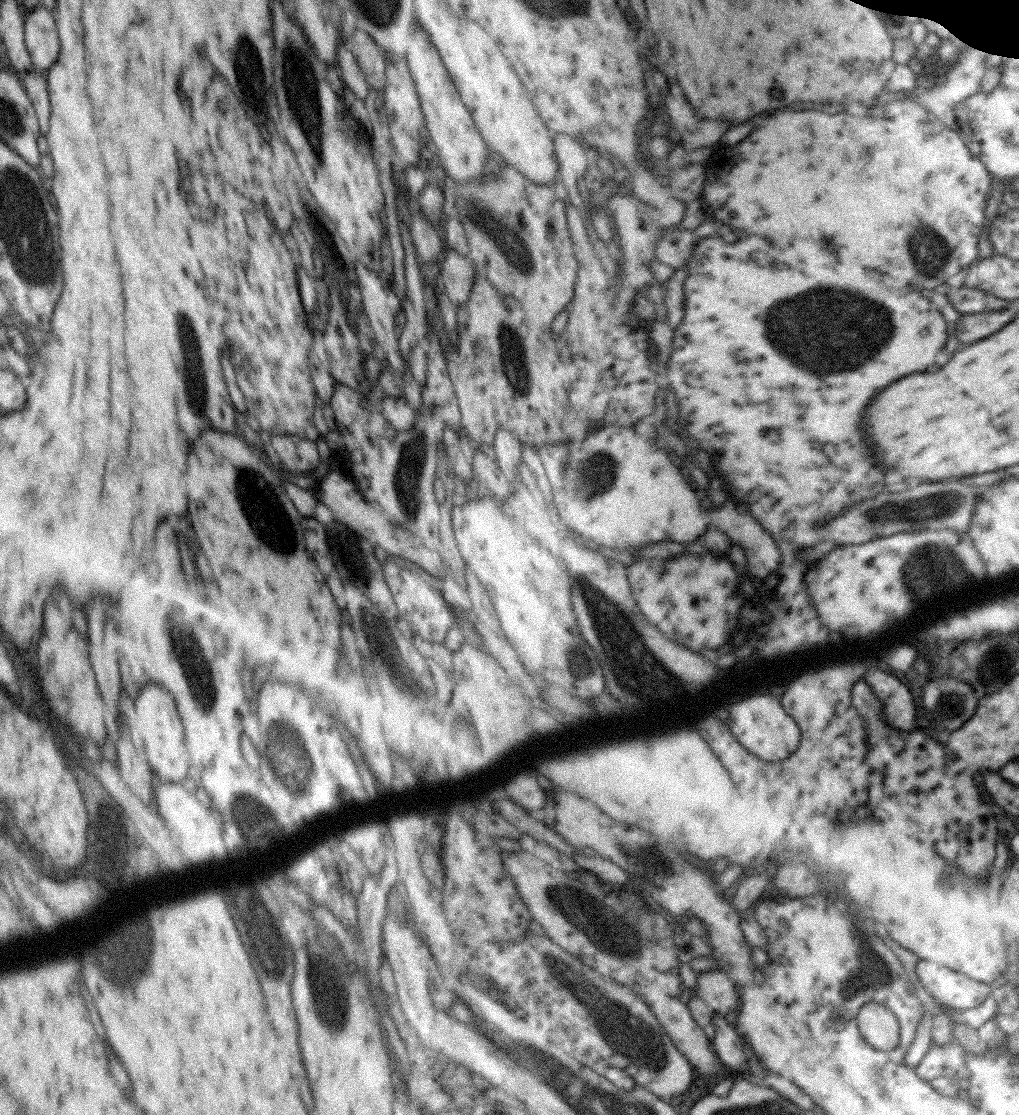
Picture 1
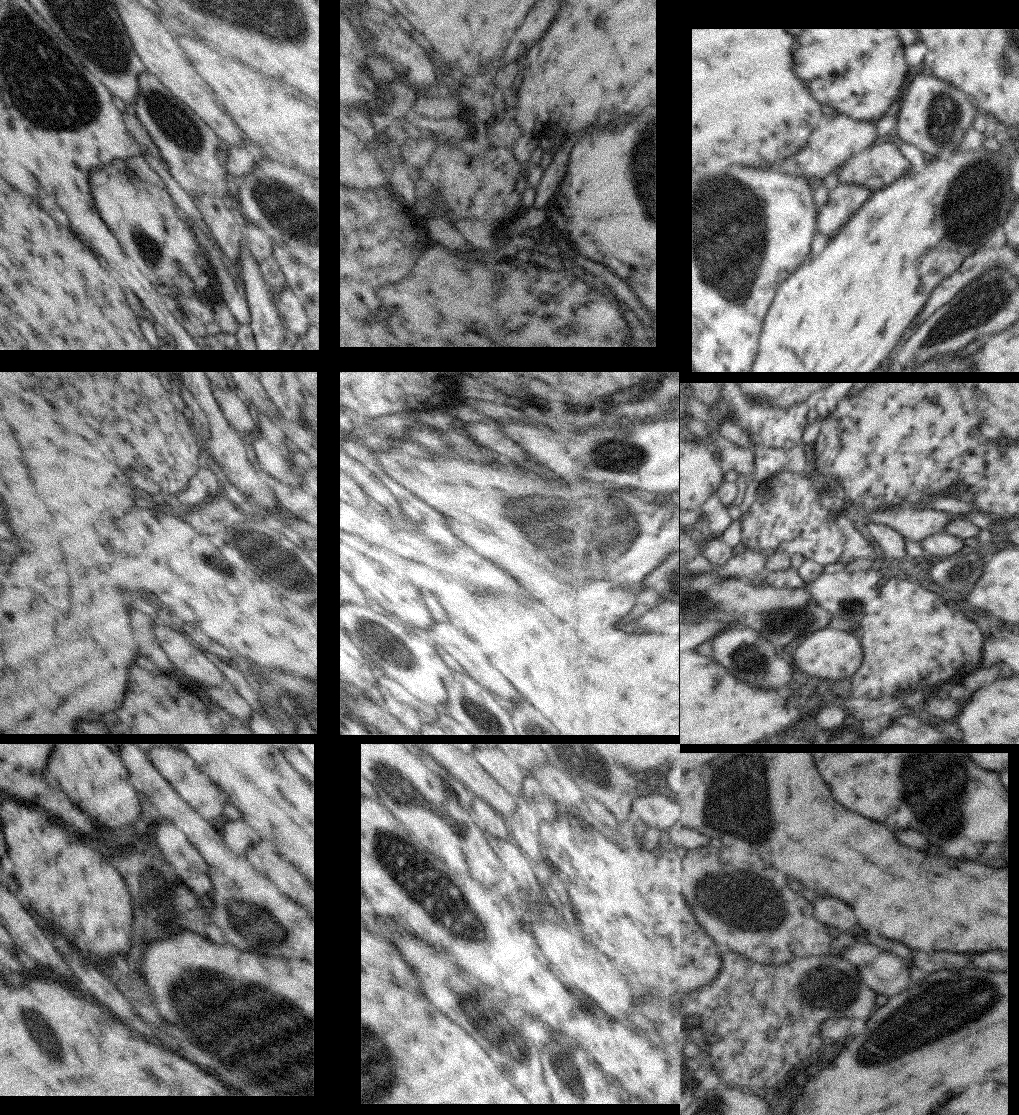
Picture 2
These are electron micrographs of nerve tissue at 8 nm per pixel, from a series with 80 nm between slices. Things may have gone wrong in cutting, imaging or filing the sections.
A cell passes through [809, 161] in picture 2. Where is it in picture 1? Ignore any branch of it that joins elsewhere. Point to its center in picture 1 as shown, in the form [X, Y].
[1002, 275]

